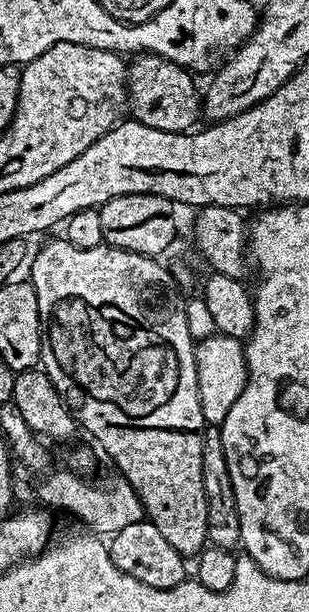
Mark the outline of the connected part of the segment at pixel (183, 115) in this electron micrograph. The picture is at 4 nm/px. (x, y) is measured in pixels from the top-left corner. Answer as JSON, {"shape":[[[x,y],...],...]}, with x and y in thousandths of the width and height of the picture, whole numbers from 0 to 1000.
{"shape":[[[489,85],[427,98],[411,119],[421,188],[495,212],[621,214],[650,196],[650,144],[631,139],[634,126],[583,105],[524,98]]]}

